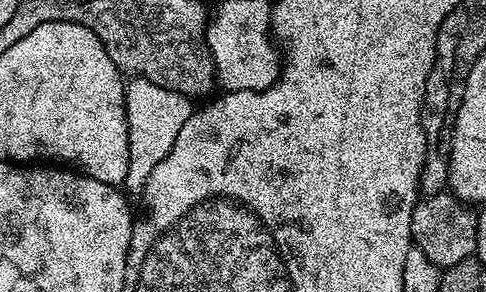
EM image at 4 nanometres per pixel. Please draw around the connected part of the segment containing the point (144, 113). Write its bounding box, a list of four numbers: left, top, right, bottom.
[123,77,193,195]

